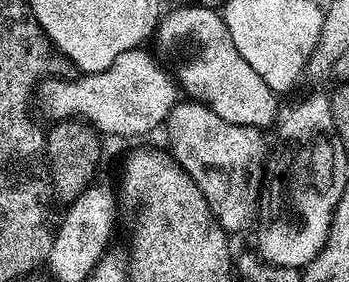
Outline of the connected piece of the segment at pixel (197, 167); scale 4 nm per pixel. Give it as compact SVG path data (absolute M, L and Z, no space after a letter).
M194 100L176 101L175 106L171 109L171 114L166 118L166 130L168 136L171 137L170 153L180 168L193 180L193 184L197 184L197 188L201 188L213 216L223 225L223 229L234 232L234 230L241 229L250 218L252 221L253 202L251 206L251 186L247 183L247 169L257 165L259 161L262 163L268 153L268 143L266 146L262 136L259 135L262 133L254 126L229 124L229 120L221 120L221 116L217 116L217 112L213 112L203 103Z

